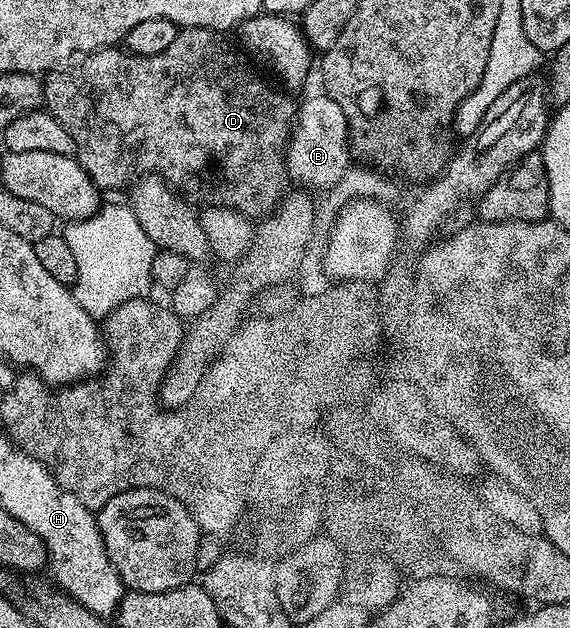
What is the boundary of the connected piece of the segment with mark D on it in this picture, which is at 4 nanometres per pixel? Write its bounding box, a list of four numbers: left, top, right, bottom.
[43,28,297,218]

